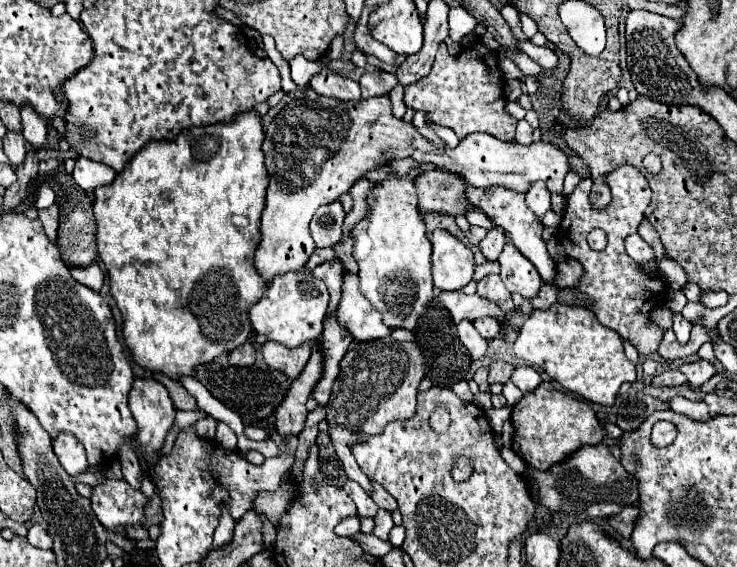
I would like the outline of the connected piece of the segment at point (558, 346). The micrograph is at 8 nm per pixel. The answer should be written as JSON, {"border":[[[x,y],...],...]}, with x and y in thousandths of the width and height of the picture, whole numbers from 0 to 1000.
{"border":[[[750,534],[739,549],[726,545],[704,580],[696,619],[718,644],[734,647],[769,690],[813,714],[832,714],[843,675],[862,672],[862,644],[848,630],[840,587],[818,577],[794,541]]]}

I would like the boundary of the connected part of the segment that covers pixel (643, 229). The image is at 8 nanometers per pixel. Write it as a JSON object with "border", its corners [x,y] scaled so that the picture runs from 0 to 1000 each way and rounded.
{"border":[[[872,386],[872,393],[867,397],[867,407],[864,407],[864,411],[889,439],[889,450],[891,450],[889,460],[894,460],[894,457],[900,453],[902,439],[900,439],[900,432],[897,432],[897,425],[894,425],[894,411],[889,407],[889,400],[886,400],[878,386]]]}

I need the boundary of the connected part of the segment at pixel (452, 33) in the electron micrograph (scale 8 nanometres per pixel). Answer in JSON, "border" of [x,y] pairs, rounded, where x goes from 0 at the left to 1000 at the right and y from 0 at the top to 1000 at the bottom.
{"border":[[[612,12],[609,19],[609,65],[612,72],[623,76],[631,62],[642,58],[647,37],[628,16],[628,12]]]}

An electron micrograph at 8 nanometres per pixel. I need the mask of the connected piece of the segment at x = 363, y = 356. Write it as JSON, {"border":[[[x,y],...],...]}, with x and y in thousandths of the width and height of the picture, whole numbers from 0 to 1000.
{"border":[[[533,594],[501,605],[476,605],[463,637],[463,658],[452,679],[452,693],[441,718],[446,771],[471,845],[482,845],[498,869],[503,869],[503,848],[479,810],[476,785],[490,771],[514,767],[531,743],[555,739],[563,728],[566,686],[574,665],[577,626],[566,612],[566,605],[547,605],[536,601]]]}

